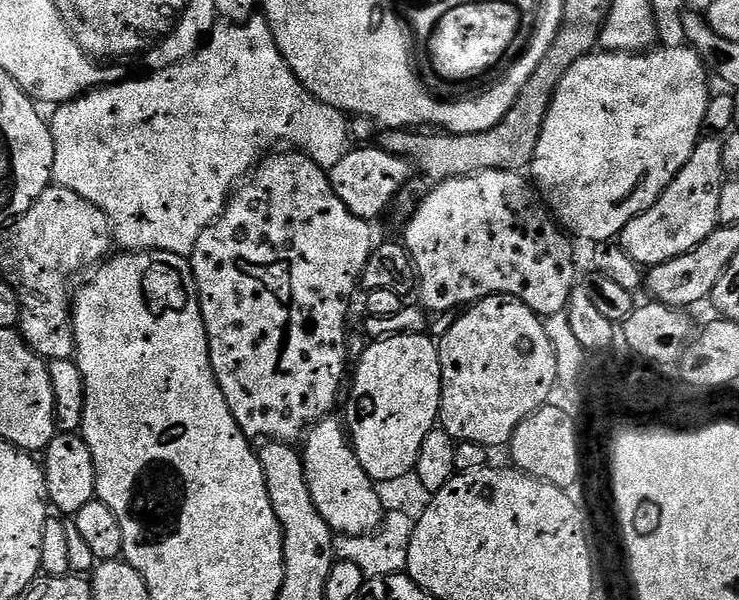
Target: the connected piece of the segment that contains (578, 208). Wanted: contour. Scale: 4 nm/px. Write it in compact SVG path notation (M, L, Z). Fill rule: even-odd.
M691 46L684 48L660 48L653 47L646 52L605 52L597 50L590 56L578 58L570 70L566 70L566 78L558 82L558 90L550 102L550 110L546 114L546 122L542 126L542 134L538 138L538 150L534 154L530 165L531 179L538 189L545 205L550 209L553 217L561 228L567 230L573 237L581 236L584 240L604 240L600 242L612 242L617 239L626 225L638 214L642 214L670 186L670 182L690 162L690 154L694 154L697 142L705 131L704 118L706 106L710 99L708 92L708 80L710 72L704 63L704 57L700 56Z

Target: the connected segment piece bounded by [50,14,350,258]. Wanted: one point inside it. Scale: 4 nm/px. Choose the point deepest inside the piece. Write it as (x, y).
(160, 155)

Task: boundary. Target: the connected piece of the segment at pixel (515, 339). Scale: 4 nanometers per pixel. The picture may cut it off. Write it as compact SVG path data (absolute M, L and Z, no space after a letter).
M487 296L456 318L448 333L438 340L442 370L438 424L457 442L474 442L495 450L499 444L507 445L511 441L514 430L526 417L549 403L551 396L548 395L558 384L554 346L546 338L544 320L513 296Z

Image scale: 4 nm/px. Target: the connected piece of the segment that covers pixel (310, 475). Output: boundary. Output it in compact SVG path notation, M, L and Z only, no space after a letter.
M336 418L319 420L308 429L303 444L304 473L310 486L310 498L314 498L318 514L322 514L333 533L337 537L368 536L376 531L386 511L378 500L377 481L371 480L366 470L362 470L362 462L358 462L345 425L341 421L339 424Z

